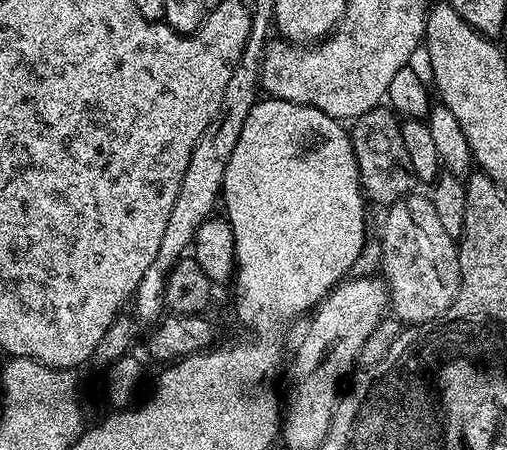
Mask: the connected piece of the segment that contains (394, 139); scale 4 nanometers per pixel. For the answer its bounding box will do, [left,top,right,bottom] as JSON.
[349,106,417,206]

